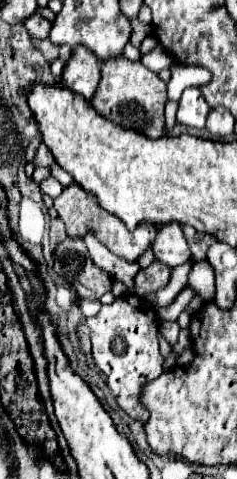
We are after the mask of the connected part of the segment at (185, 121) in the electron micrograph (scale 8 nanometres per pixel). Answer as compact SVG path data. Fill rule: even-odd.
M188 87L182 97L180 97L180 107L178 107L178 125L184 127L196 127L204 129L206 127L206 117L208 117L208 103L202 97L202 91L198 87Z

